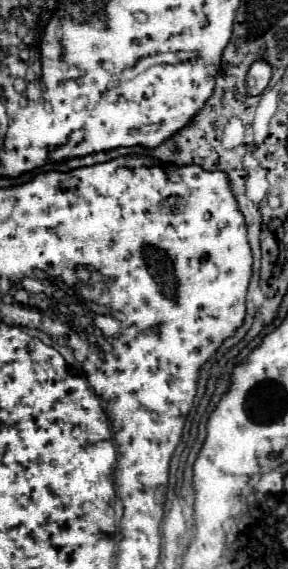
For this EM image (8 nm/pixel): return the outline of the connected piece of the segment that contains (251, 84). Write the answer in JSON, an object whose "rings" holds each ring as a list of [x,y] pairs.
{"rings":[[[263,60],[253,63],[246,75],[248,95],[260,95],[270,83],[270,77],[272,77],[272,67],[268,63]]]}

